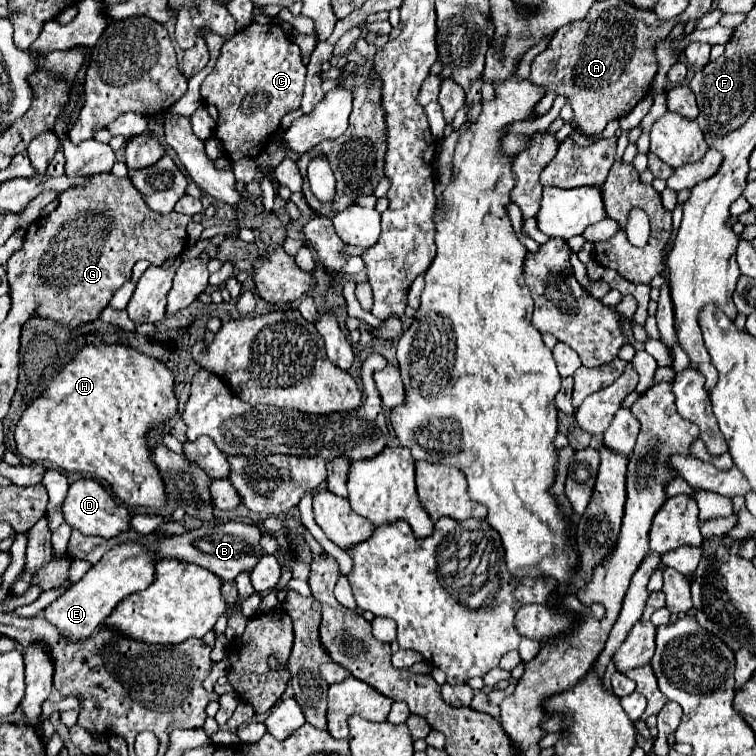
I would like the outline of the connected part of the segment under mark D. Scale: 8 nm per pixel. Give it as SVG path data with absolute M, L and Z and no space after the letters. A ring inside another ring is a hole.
M79 479L69 487L67 499L63 503L63 513L65 513L65 521L73 529L79 529L83 535L99 535L105 539L129 531L129 521L131 521L131 513L127 511L127 507L115 503L115 499L111 499L105 487L95 479Z

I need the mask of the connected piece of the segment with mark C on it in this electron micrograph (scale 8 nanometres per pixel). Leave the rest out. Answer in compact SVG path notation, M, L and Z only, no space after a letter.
M253 23L237 31L223 45L215 69L201 83L201 95L205 103L213 103L219 111L215 135L229 157L259 155L269 135L277 131L281 117L299 109L305 73L307 69L301 63L299 47L289 41L289 35L277 23Z

